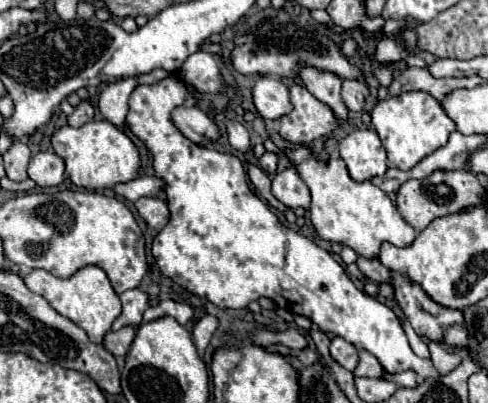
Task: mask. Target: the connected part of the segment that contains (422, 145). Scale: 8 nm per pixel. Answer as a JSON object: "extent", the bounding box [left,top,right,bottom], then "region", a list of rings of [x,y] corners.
{"extent":[371,91,457,171],"region":[[[411,91],[399,97],[377,101],[377,105],[371,111],[371,125],[375,127],[379,139],[387,149],[389,163],[401,171],[409,171],[423,157],[443,147],[449,139],[449,133],[457,129],[453,119],[449,119],[447,113],[441,109],[439,101],[433,99],[429,93],[421,91]]]}

